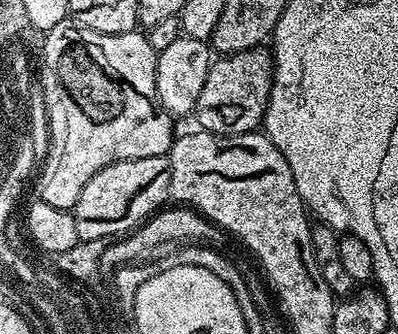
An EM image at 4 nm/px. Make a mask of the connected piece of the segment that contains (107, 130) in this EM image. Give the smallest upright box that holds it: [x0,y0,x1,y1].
[36,21,174,211]

